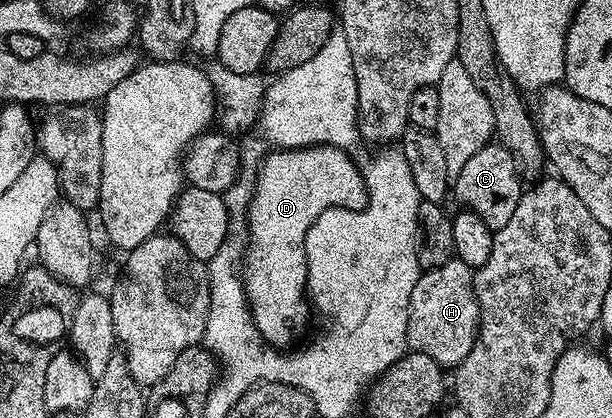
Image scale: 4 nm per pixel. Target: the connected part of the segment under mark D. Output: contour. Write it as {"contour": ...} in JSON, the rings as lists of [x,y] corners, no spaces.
{"contour":[[[301,144],[298,150],[285,150],[289,148],[277,148],[274,154],[269,154],[265,158],[265,163],[261,166],[261,171],[256,171],[253,184],[253,196],[249,199],[249,245],[245,251],[245,261],[243,263],[243,281],[245,283],[245,298],[249,301],[249,311],[255,320],[255,328],[270,346],[285,348],[289,341],[300,332],[305,326],[305,321],[311,315],[311,302],[307,297],[307,287],[309,284],[309,269],[305,263],[305,237],[307,232],[316,222],[316,218],[328,209],[341,207],[344,210],[364,210],[365,208],[365,176],[360,165],[356,166],[343,151],[337,146],[309,146],[313,144]]]}

